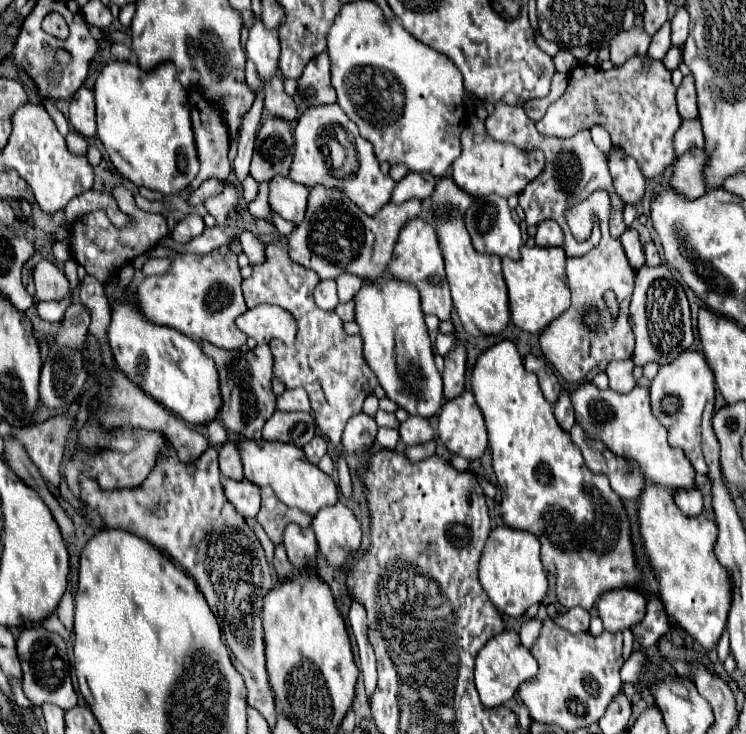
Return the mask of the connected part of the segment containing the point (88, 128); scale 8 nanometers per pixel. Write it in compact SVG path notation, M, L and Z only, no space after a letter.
M80 88L70 104L70 124L84 136L96 136L96 110L94 110L94 96L88 88Z

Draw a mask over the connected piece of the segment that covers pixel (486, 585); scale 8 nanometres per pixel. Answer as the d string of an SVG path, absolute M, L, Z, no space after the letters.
M498 526L490 532L480 558L480 582L494 606L508 616L522 616L532 604L540 604L548 590L548 578L540 562L540 542L534 534Z

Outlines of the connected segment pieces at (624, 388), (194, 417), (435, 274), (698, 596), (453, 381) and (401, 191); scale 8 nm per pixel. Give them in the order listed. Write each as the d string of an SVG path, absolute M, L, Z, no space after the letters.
M632 360L610 362L606 366L606 376L608 376L610 388L614 392L630 392L636 386L636 382L632 378L632 368L634 368L634 362Z
M120 270L112 274L112 280L108 280L108 284L104 284L106 296L110 300L108 342L118 368L156 402L182 416L186 422L212 422L222 406L218 372L216 364L212 364L212 358L204 356L196 340L170 330L168 326L158 326L146 320L134 294L128 294L124 290L120 298L114 298L112 294L118 292L118 284Z
M412 218L404 224L400 230L392 260L388 264L388 270L392 272L394 278L410 282L418 288L420 298L422 298L422 310L424 314L434 314L440 320L448 320L452 312L452 298L450 298L450 288L446 282L446 272L444 272L444 260L438 248L438 238L436 230L432 228L430 222L422 218Z
M646 484L640 494L638 528L646 564L658 576L658 592L666 614L706 650L712 650L724 632L730 610L730 578L714 552L716 524L704 514L698 518L684 516L664 488Z
M456 346L444 356L444 400L452 400L464 392L464 364L466 352L462 346Z
M410 172L396 184L392 192L392 202L402 204L404 200L414 200L414 198L424 200L434 192L434 186L436 186L436 180L432 180L432 176Z

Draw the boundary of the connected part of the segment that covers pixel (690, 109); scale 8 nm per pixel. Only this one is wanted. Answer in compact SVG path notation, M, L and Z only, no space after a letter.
M688 74L684 76L678 94L676 94L676 104L678 104L678 112L682 118L690 120L696 118L698 112L698 104L696 104L696 88L694 88L694 76Z

